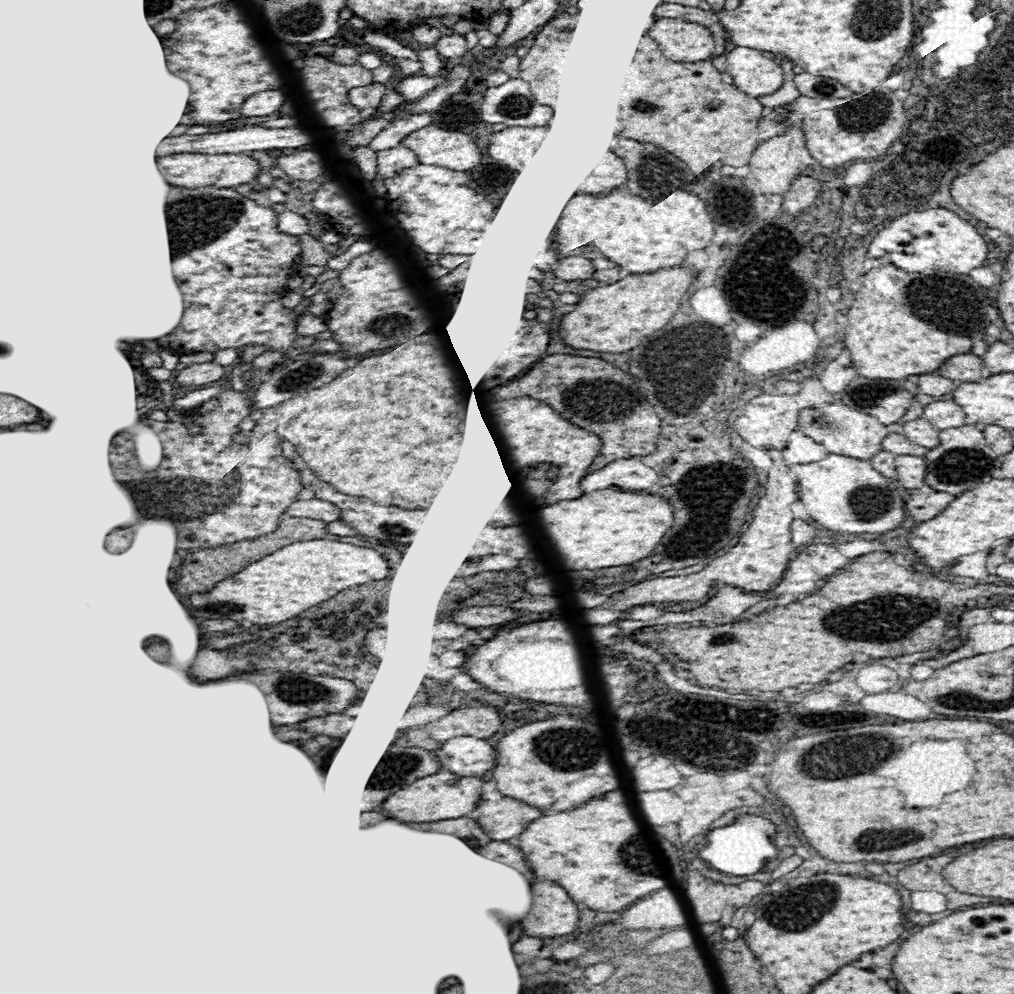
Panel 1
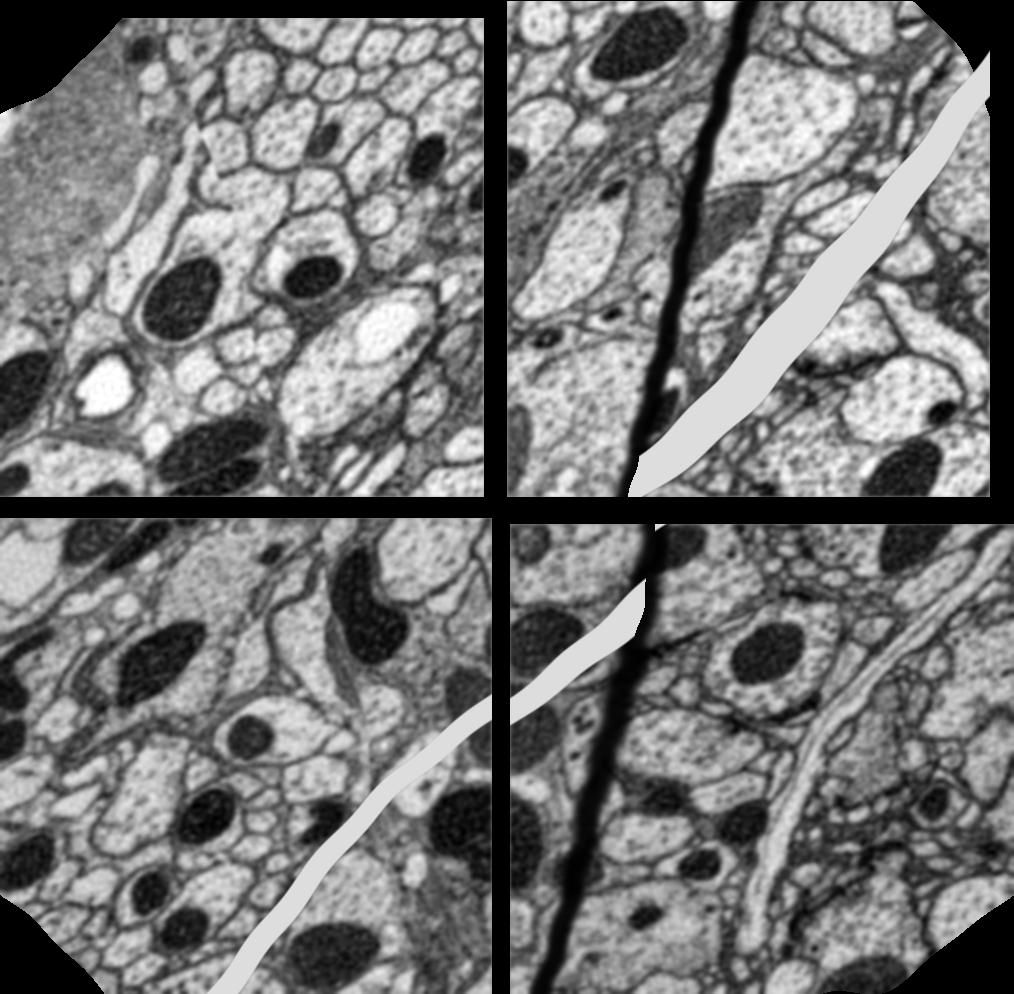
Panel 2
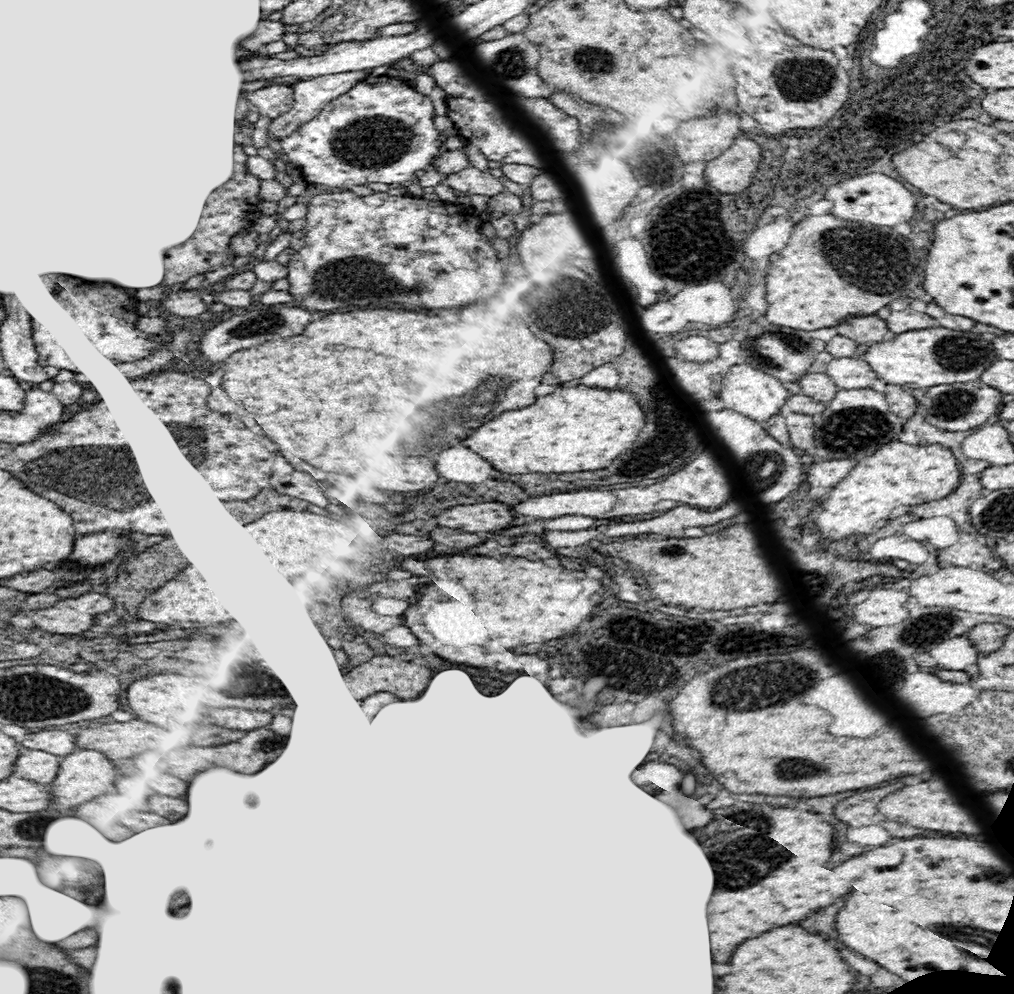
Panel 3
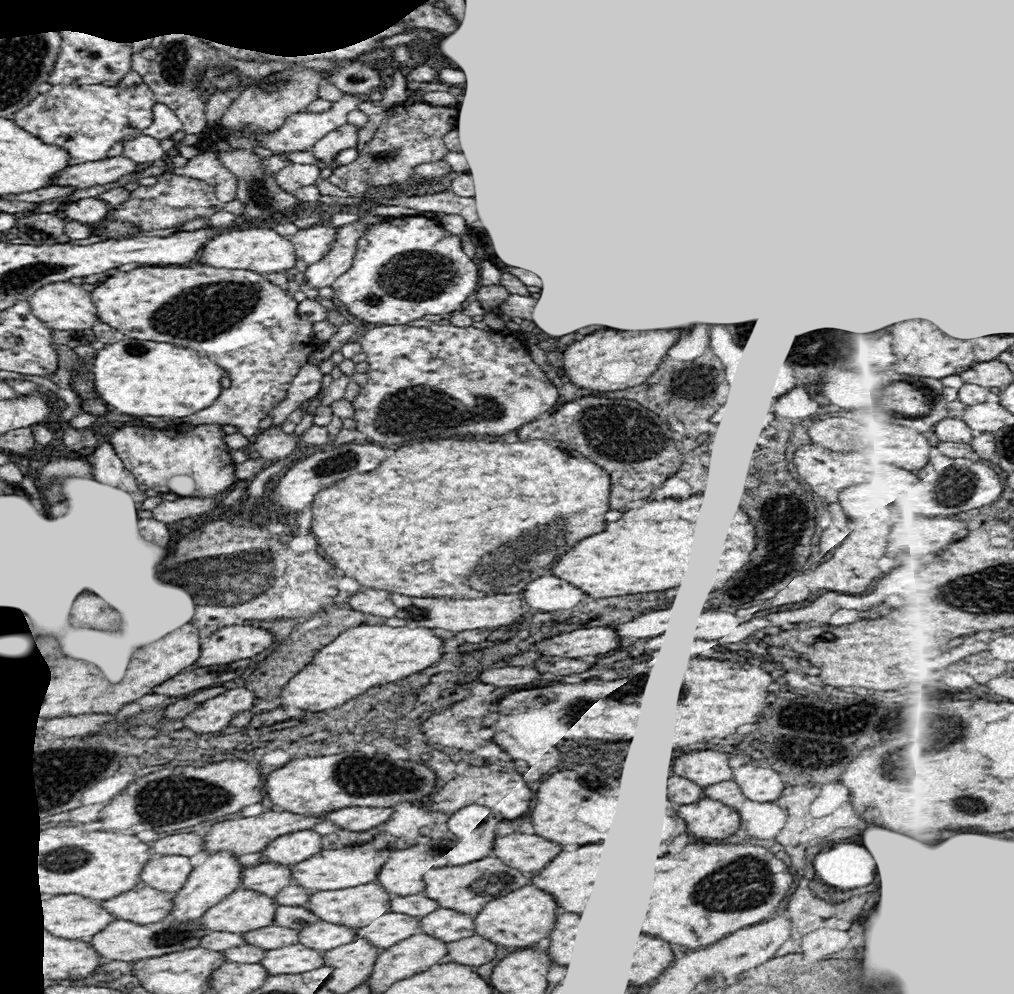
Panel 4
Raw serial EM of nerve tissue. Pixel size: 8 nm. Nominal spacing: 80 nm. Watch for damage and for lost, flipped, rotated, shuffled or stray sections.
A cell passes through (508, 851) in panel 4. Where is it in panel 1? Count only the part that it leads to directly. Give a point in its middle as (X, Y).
(504, 820)

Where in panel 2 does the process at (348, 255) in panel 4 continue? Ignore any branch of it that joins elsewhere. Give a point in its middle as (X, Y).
(851, 654)

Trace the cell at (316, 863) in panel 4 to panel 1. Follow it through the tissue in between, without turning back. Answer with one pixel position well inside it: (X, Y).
(382, 773)

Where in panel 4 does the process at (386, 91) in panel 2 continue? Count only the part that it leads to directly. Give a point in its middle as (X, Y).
(367, 906)

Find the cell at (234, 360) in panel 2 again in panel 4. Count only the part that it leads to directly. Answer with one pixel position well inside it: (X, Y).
(710, 818)

